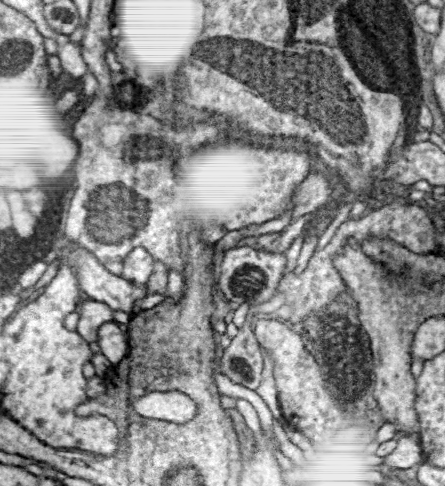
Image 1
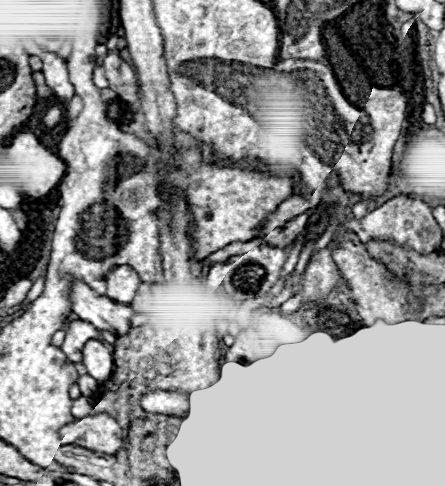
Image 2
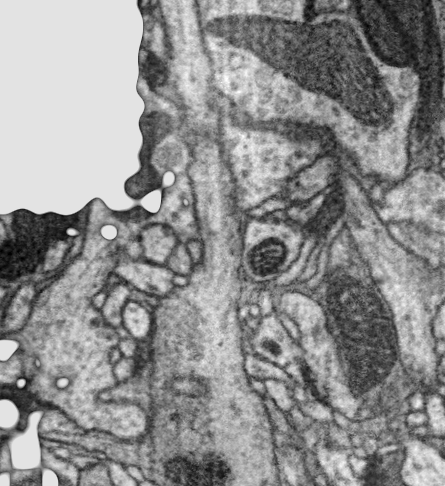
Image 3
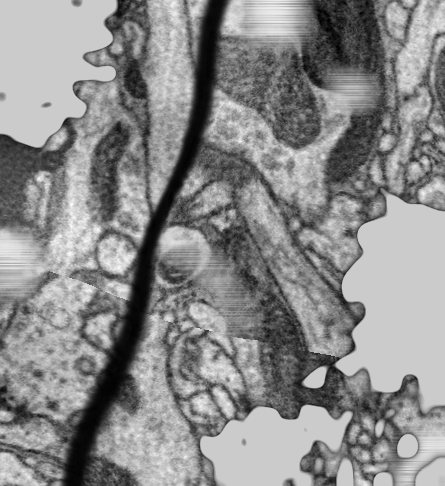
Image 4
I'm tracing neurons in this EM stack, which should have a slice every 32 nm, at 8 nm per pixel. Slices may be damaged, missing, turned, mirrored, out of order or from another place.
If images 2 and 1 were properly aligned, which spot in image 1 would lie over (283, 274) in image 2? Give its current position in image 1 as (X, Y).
(280, 278)

